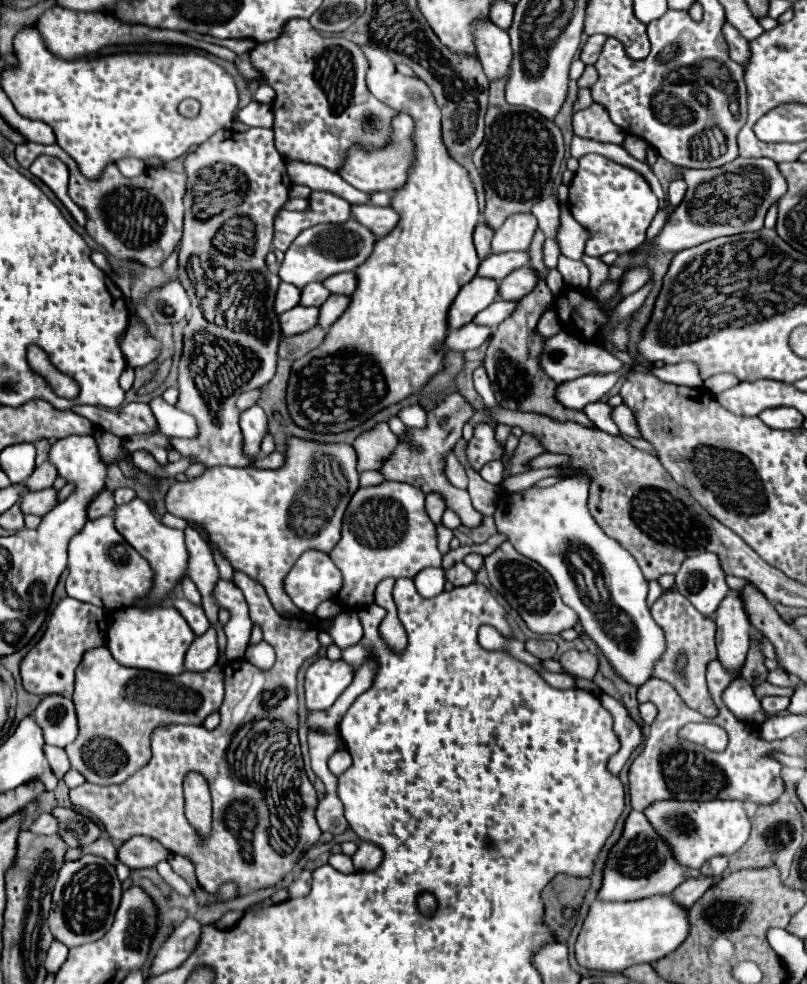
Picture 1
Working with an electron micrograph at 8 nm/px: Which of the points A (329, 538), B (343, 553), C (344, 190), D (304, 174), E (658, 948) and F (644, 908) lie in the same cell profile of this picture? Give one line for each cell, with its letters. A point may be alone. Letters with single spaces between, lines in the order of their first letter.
A
B
C D
E F

